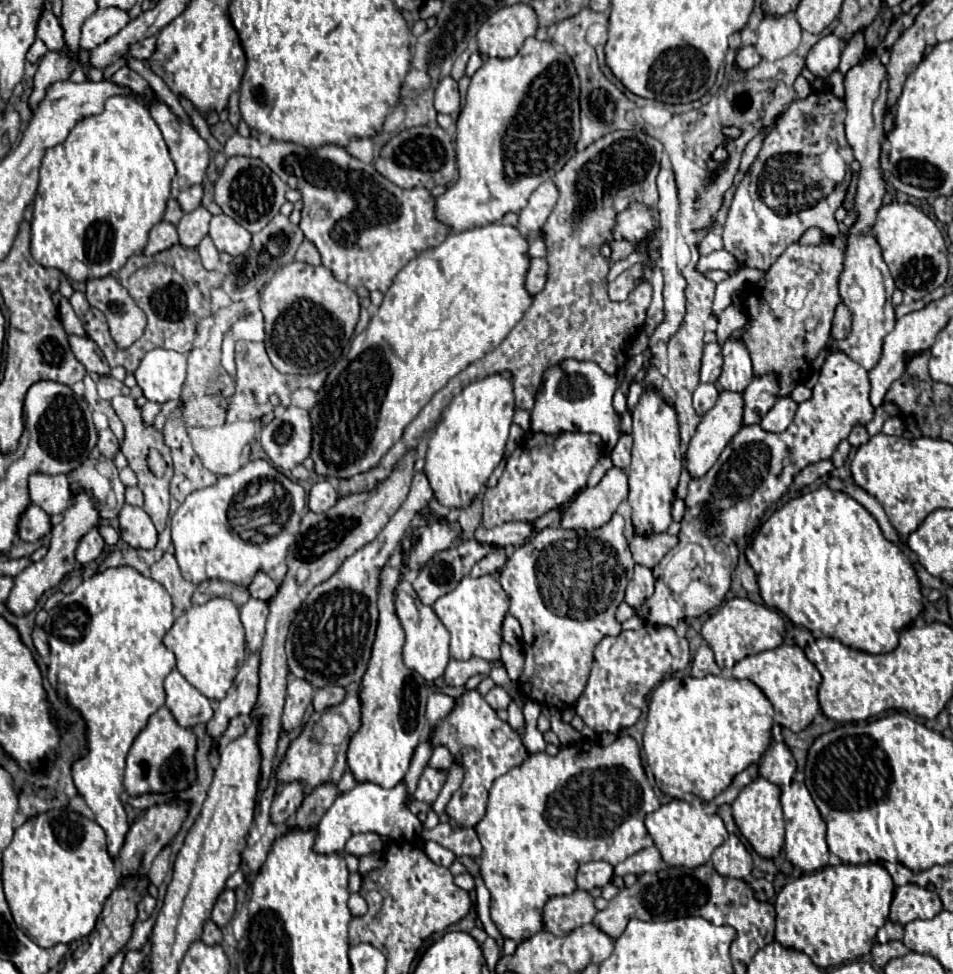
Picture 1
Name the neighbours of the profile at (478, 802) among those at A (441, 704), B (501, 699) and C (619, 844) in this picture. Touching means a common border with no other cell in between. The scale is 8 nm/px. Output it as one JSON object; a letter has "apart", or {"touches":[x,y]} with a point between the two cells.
{"A":{"touches":[445,715]},"B":{"touches":[489,705]},"C":{"touches":[492,784]}}

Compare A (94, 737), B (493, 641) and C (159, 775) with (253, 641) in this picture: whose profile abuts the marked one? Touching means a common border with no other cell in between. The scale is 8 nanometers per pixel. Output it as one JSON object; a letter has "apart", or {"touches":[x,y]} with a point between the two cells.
{"A":"apart","B":"apart","C":"apart"}

